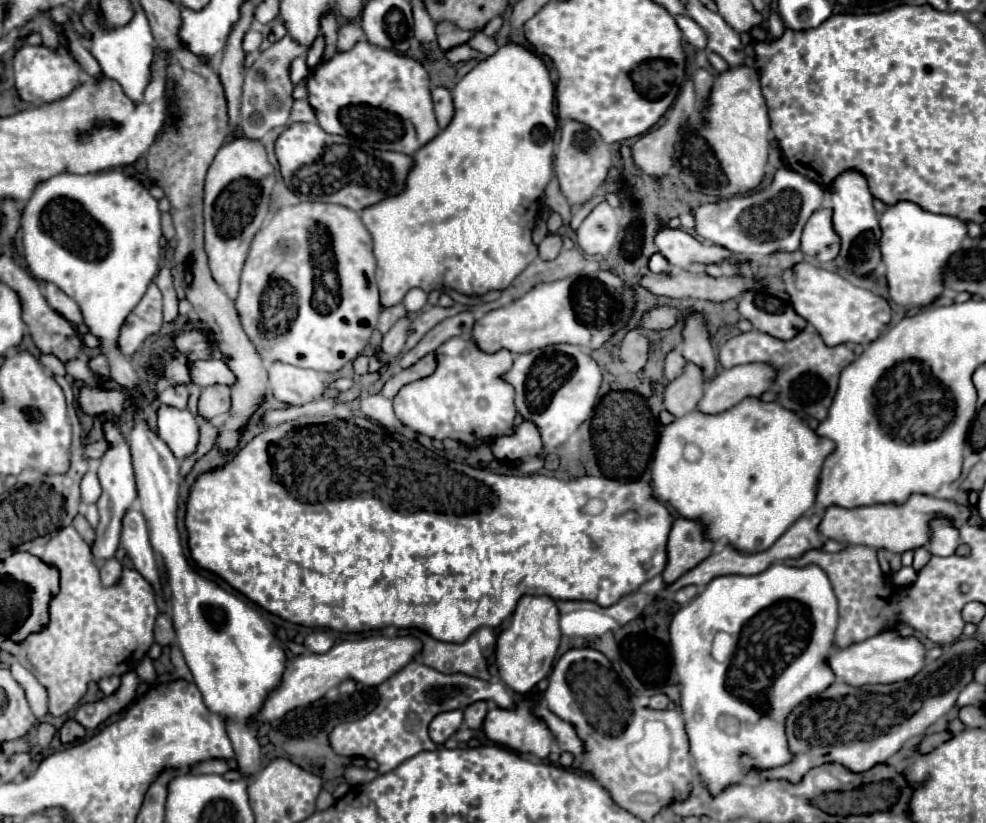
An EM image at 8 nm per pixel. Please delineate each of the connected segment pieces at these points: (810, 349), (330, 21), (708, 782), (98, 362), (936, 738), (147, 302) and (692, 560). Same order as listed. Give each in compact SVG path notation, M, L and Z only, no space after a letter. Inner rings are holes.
M808 326L796 338L786 340L786 342L772 338L760 330L734 336L720 348L718 358L724 368L750 364L750 362L770 362L778 370L776 388L780 388L780 398L778 398L780 404L788 410L794 410L800 418L816 418L822 422L836 394L838 376L842 368L846 368L854 360L854 352L846 344L828 348L822 342L820 334L812 326Z
M326 16L322 20L322 34L324 34L324 40L326 40L326 50L324 50L322 60L330 60L334 56L334 52L336 52L336 30L338 30L336 18Z
M772 564L758 576L714 578L704 592L674 614L670 644L682 686L680 710L686 720L696 776L712 796L742 782L754 770L780 768L794 760L786 740L786 716L804 700L822 694L836 680L826 664L834 648L836 624L838 602L828 576L818 566L792 568ZM716 632L728 632L736 642L734 654L724 662L716 662L710 652Z
M98 356L98 358L90 360L88 366L90 366L90 370L94 370L98 376L102 376L102 378L110 378L110 374L108 374L110 370L108 370L108 366L106 366L106 358L104 358L104 356Z
M942 730L942 732L936 732L936 734L924 734L924 736L920 738L918 752L930 752L930 750L934 750L936 746L944 744L946 740L950 740L950 738L952 738L952 732L948 732L948 730Z
M154 282L148 286L148 292L144 294L144 298L140 300L140 304L130 312L128 320L124 322L122 330L120 330L120 338L118 338L118 344L122 348L124 354L134 354L140 344L150 336L150 334L156 334L162 326L162 294L158 290L158 286L154 286Z
M684 518L674 520L670 538L668 538L668 564L662 572L664 584L676 582L682 574L698 566L712 552L712 542L704 538L702 526Z

